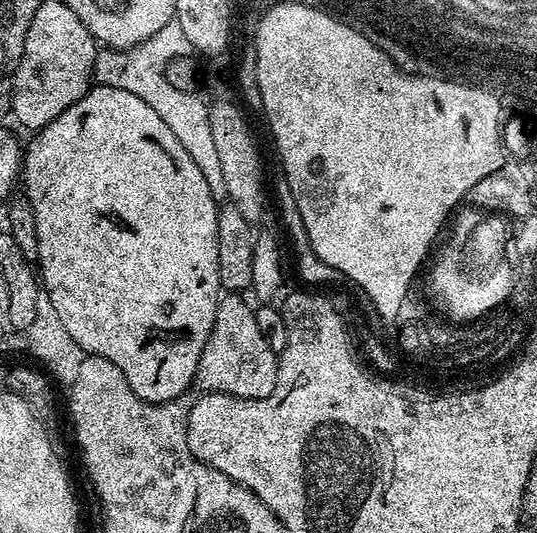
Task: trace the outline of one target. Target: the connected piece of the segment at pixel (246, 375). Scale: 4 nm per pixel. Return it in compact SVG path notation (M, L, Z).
M226 293L219 298L216 317L212 325L212 333L204 345L204 353L200 353L200 365L196 380L197 390L202 393L224 391L227 395L235 395L241 399L259 399L268 397L272 389L276 389L276 373L278 372L278 355L268 349L268 341L264 341L260 329L256 325L255 308L249 307L238 293Z

